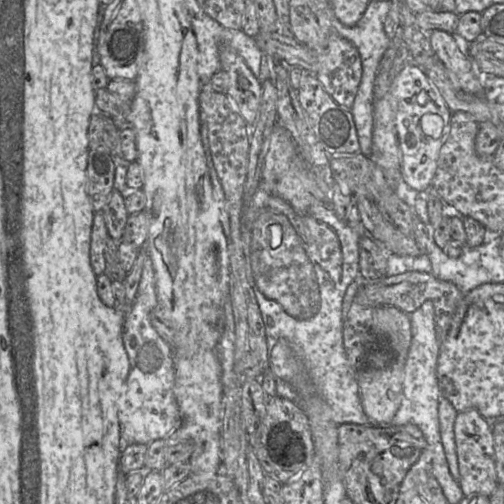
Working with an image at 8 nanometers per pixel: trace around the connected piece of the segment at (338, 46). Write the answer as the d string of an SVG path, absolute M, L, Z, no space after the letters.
M339 34L331 35L326 48L310 48L316 53L319 70L315 77L325 91L340 105L351 108L362 77L362 62L356 47Z

